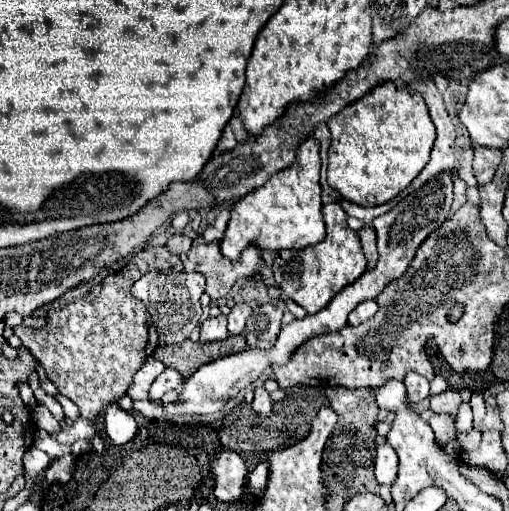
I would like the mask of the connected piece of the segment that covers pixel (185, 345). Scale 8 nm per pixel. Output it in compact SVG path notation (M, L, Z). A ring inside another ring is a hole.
M243 335L227 337L225 341L215 343L193 343L191 339L169 345L161 351L161 347L155 351L155 357L163 361L167 367L177 369L183 377L189 377L193 371L197 371L201 365L209 363L211 359L219 359L225 355L233 355L247 349L247 341Z

